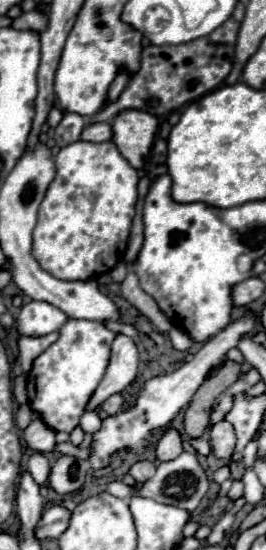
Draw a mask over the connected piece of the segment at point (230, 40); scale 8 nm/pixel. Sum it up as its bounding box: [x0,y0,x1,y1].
[89,16,241,124]

